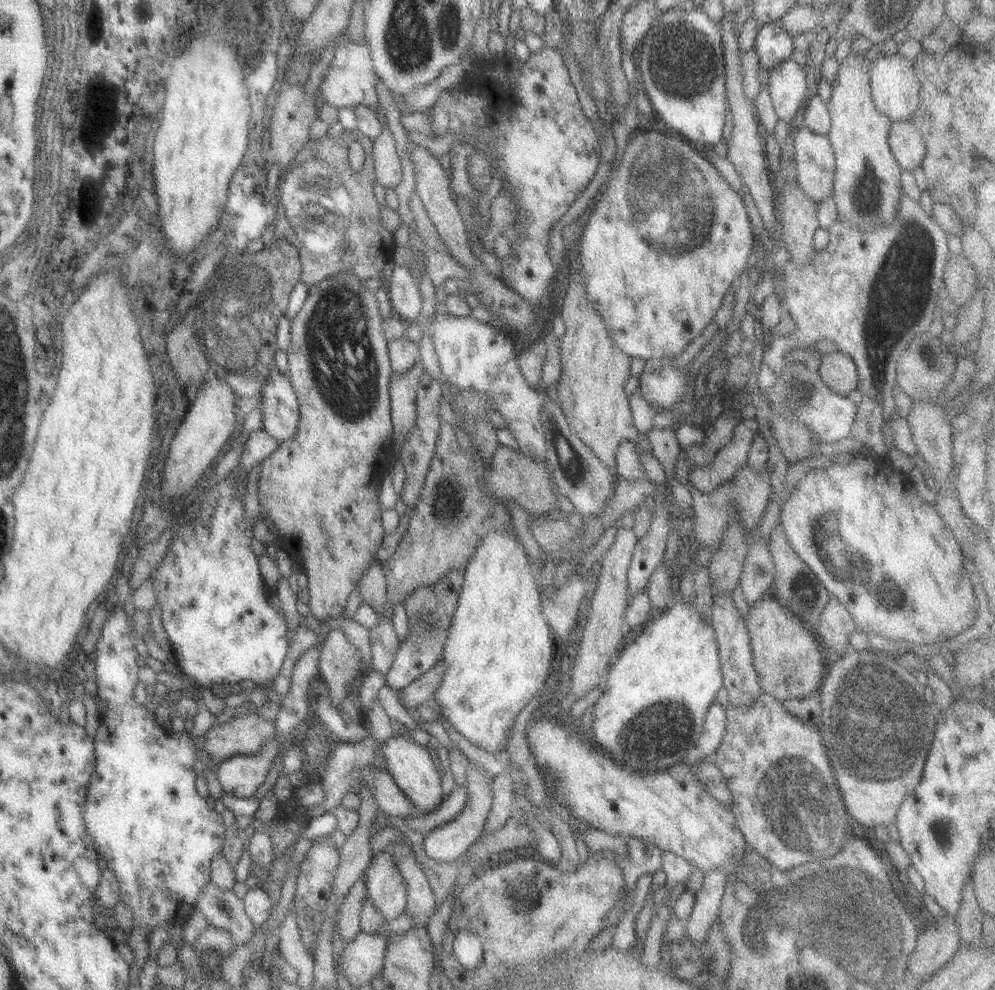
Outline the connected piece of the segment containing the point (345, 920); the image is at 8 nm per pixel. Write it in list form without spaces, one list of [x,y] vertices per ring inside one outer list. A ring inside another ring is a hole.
[[[363,874],[348,889],[347,894],[338,906],[337,934],[339,934],[344,944],[350,943],[360,931],[358,925],[359,911],[365,898],[365,874]]]

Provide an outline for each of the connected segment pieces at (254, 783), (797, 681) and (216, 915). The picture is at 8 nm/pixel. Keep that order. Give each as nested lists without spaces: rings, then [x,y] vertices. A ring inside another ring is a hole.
[[[273,738],[259,752],[252,755],[235,755],[222,760],[214,769],[222,792],[235,798],[249,798],[264,784],[265,776],[274,757],[284,743]]]
[[[770,592],[753,603],[753,607],[749,607],[746,630],[752,666],[757,674],[761,693],[780,702],[817,695],[817,688],[826,670],[821,643]]]
[[[205,883],[196,900],[196,910],[201,912],[208,926],[227,931],[236,946],[249,945],[256,928],[244,913],[242,900],[235,897],[233,891],[221,891]]]

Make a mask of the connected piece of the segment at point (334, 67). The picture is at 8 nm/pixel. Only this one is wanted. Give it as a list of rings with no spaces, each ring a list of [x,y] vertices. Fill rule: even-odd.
[[[360,40],[360,42],[341,41],[335,45],[331,62],[323,74],[323,79],[318,85],[315,95],[319,103],[325,103],[337,110],[355,108],[359,105],[378,110],[374,89],[375,81],[377,78],[374,75],[369,49],[367,49],[364,40]]]

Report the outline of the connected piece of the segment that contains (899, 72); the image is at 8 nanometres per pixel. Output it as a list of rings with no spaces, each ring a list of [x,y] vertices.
[[[885,52],[869,63],[868,85],[870,97],[879,115],[883,115],[893,124],[909,120],[919,104],[918,79],[912,70],[911,60],[901,57],[897,52]]]

